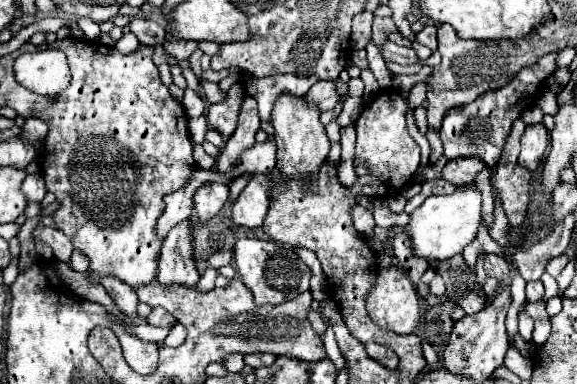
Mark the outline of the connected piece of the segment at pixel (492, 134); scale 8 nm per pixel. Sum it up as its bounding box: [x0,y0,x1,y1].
[440,51,558,169]

